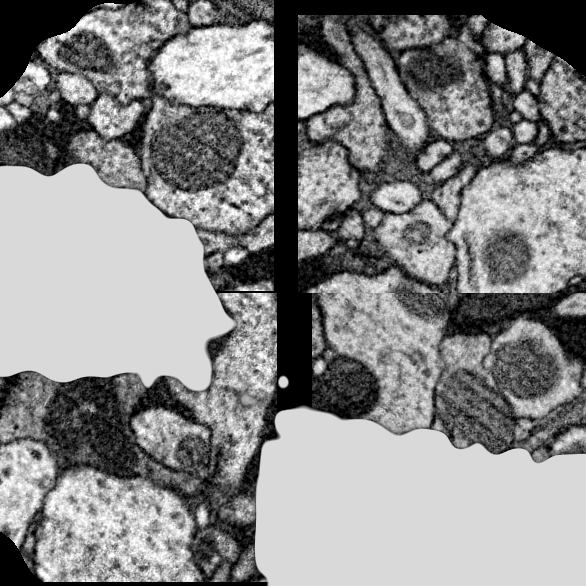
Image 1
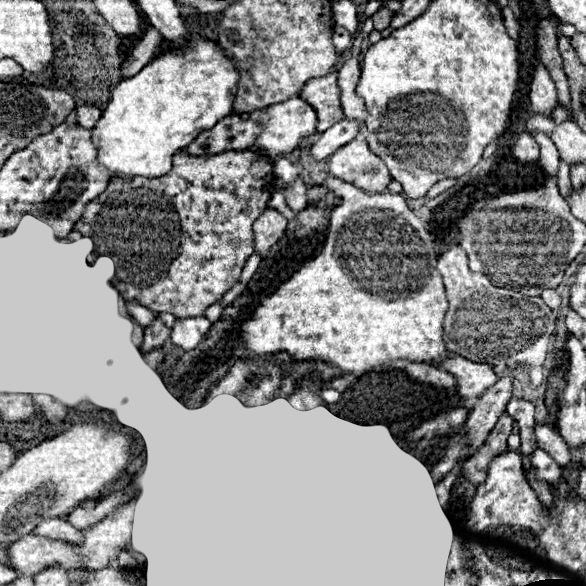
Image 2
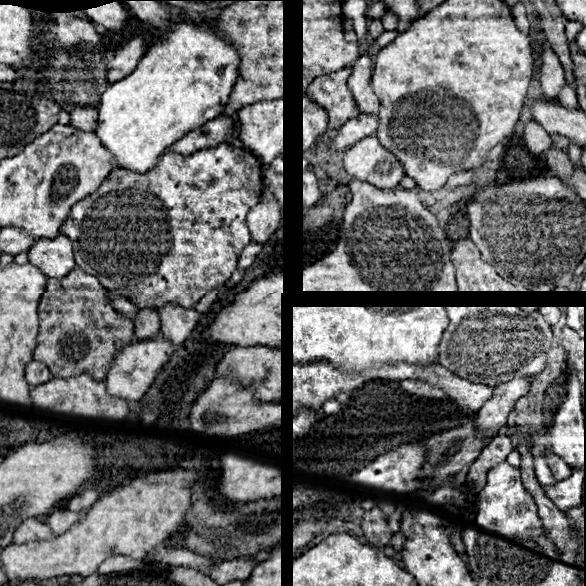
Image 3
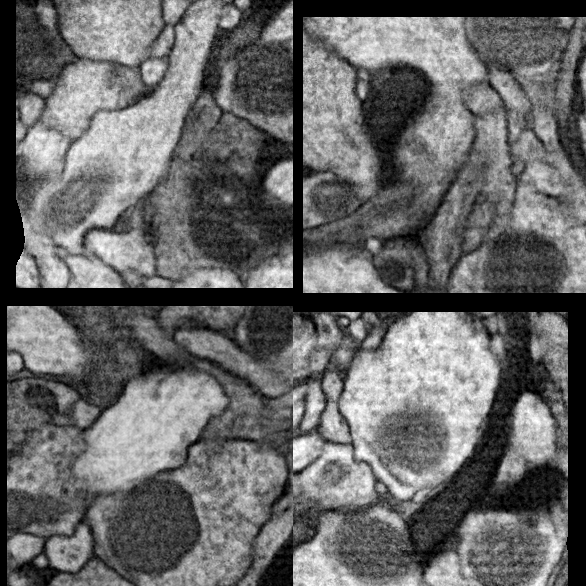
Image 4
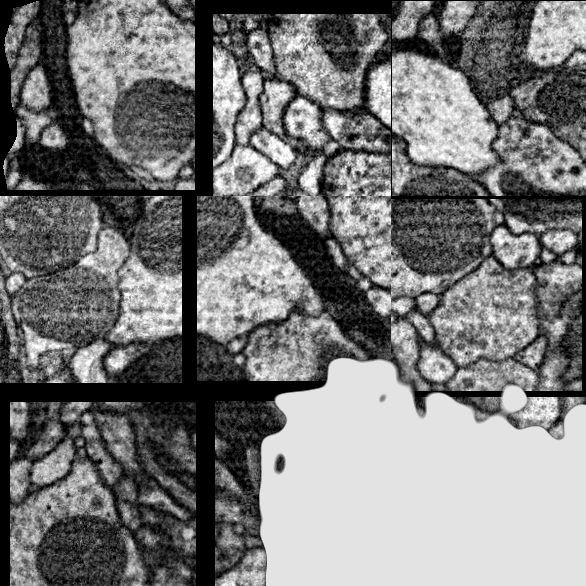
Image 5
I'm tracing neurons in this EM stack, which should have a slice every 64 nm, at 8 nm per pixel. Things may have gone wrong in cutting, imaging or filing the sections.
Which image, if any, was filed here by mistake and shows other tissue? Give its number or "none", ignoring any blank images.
none

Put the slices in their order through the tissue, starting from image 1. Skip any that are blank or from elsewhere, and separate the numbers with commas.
1, 4, 5, 2, 3

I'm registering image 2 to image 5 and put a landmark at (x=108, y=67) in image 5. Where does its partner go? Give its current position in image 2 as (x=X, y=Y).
(x=474, y=78)

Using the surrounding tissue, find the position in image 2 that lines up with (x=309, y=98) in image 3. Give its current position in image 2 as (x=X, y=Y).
(x=297, y=102)

